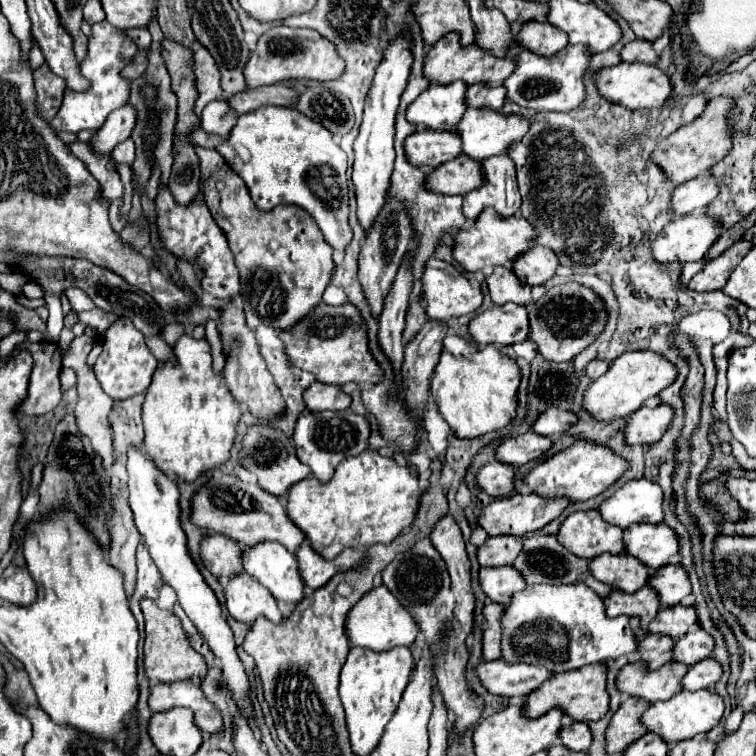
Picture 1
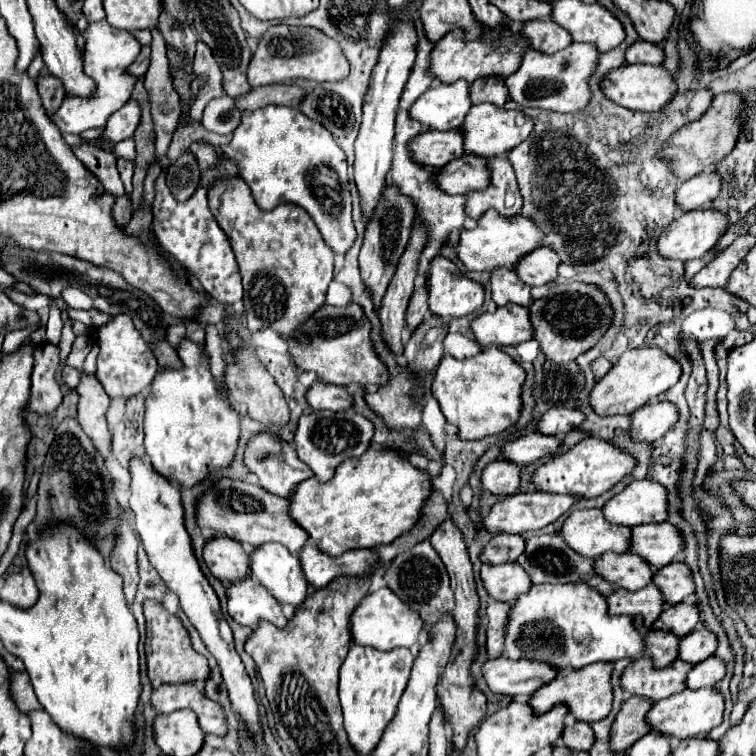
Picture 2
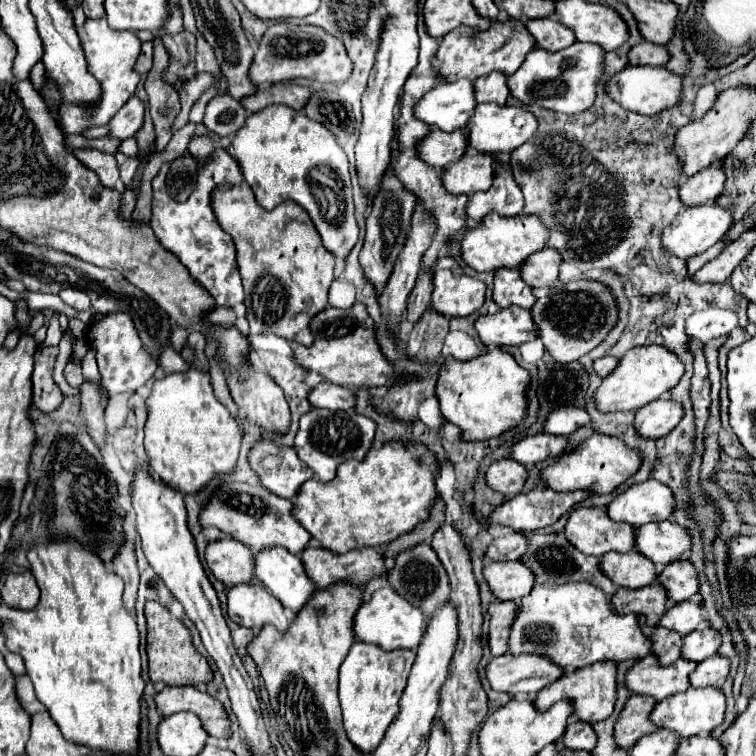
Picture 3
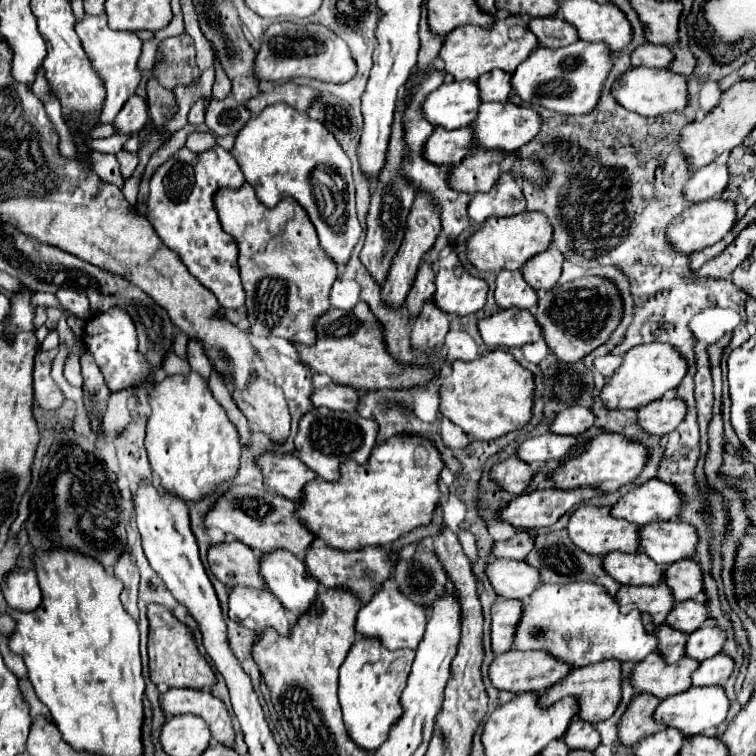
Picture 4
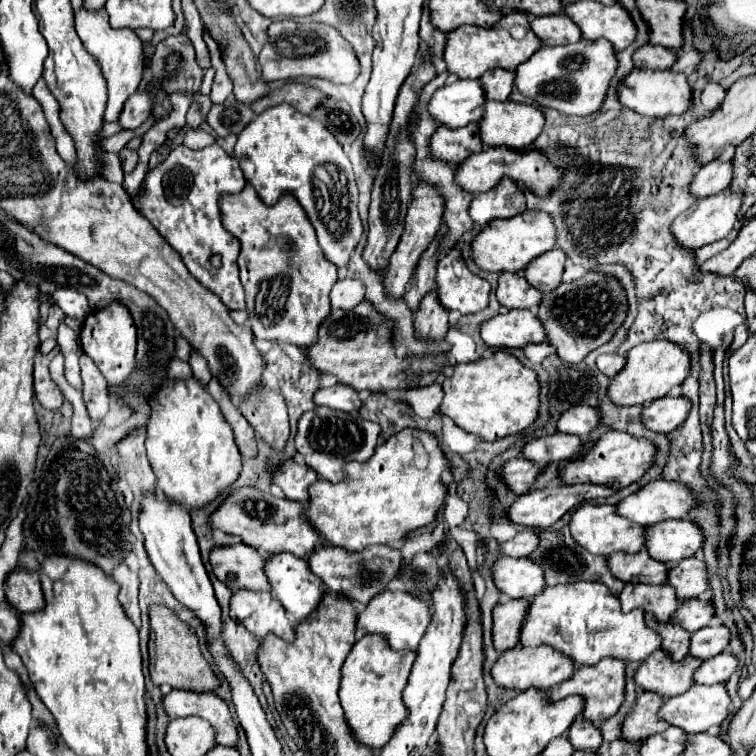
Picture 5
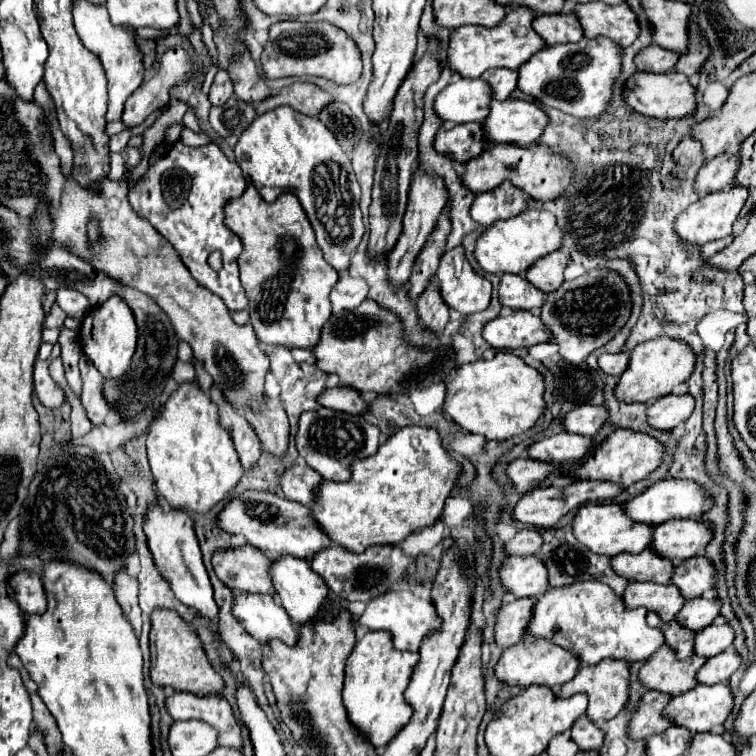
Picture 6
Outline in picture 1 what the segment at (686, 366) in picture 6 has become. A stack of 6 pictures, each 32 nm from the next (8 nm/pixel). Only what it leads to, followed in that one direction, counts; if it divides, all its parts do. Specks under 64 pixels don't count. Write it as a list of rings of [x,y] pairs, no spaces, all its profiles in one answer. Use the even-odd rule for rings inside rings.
[[[634,350],[624,352],[616,358],[608,372],[592,382],[592,386],[584,394],[584,408],[598,420],[612,420],[612,418],[626,418],[636,412],[648,398],[654,398],[670,386],[678,376],[678,368],[666,360],[662,354],[654,350]]]

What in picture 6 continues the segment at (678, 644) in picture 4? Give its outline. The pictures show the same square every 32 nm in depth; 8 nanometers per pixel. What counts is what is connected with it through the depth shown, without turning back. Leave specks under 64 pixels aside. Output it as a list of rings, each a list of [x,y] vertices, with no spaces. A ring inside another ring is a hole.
[[[668,622],[668,624],[658,624],[658,628],[664,632],[666,636],[666,644],[670,648],[676,648],[678,656],[684,660],[684,658],[690,658],[694,654],[694,638],[696,638],[696,632],[678,624],[678,622]]]

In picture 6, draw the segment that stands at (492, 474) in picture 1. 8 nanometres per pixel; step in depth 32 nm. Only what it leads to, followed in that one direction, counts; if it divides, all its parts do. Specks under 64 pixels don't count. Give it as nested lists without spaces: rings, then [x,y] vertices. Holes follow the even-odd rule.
[[[518,458],[508,466],[508,476],[514,482],[514,488],[520,494],[526,494],[532,488],[540,486],[540,482],[546,480],[546,476],[552,474],[554,470],[560,470],[560,468],[534,458]]]

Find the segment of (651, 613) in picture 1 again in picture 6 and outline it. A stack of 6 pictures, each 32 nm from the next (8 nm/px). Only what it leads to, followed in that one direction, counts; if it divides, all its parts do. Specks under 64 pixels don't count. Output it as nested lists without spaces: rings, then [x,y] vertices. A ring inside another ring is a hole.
[[[632,582],[628,592],[624,592],[624,602],[628,608],[644,606],[654,610],[662,622],[676,620],[680,608],[686,604],[686,598],[674,584],[656,584],[656,582]]]

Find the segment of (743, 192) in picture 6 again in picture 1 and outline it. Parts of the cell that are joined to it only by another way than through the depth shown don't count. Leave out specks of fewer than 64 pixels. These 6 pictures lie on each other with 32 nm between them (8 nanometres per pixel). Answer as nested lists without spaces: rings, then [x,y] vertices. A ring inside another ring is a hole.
[[[686,214],[674,218],[658,234],[652,254],[660,262],[694,262],[706,256],[718,240],[720,220],[708,214]]]

